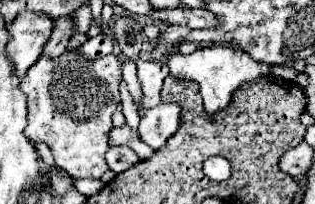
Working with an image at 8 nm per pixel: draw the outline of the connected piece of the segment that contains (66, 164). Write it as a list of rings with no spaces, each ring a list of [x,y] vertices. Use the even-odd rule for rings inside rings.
[[[73,50],[57,58],[41,56],[21,80],[29,110],[25,136],[31,142],[47,144],[55,164],[73,178],[101,178],[107,170],[105,150],[109,148],[111,114],[119,104],[121,64],[123,60],[113,54],[87,60]]]

